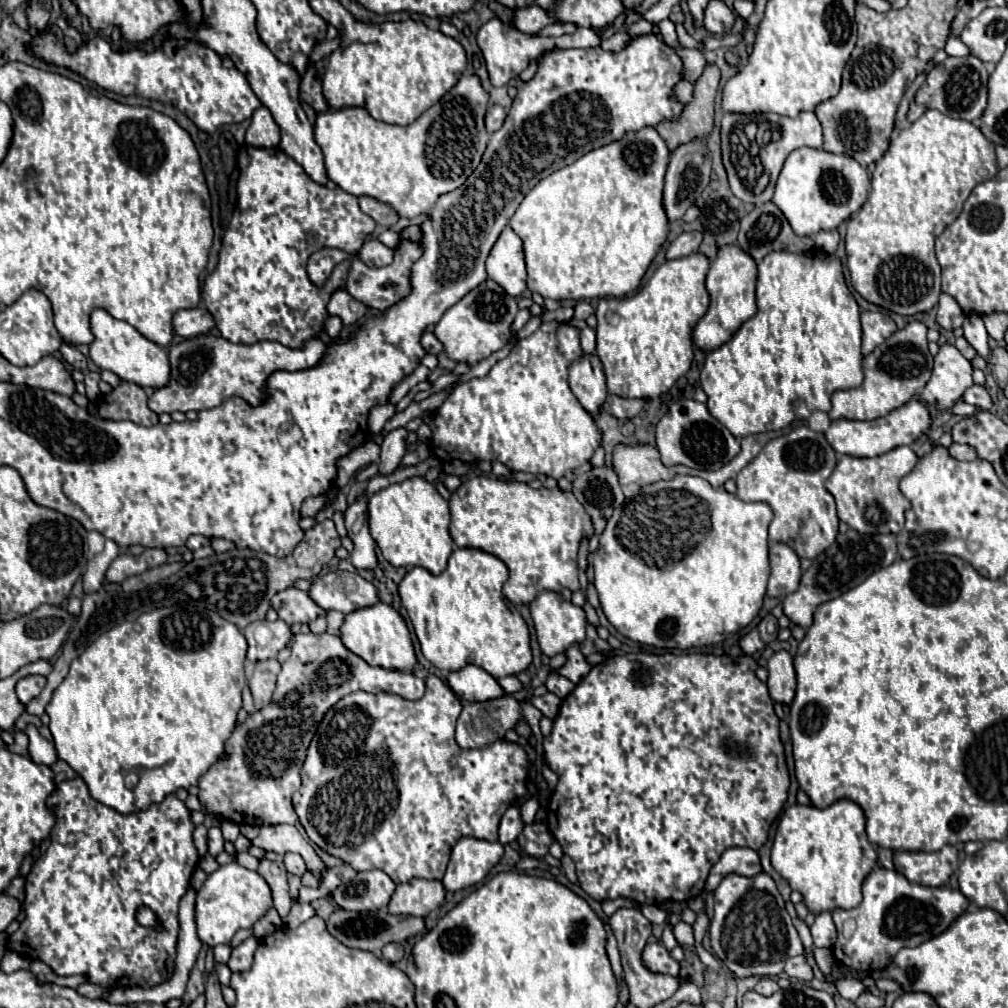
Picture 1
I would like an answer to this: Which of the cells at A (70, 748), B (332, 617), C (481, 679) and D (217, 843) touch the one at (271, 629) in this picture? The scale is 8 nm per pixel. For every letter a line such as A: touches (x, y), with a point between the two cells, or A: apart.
A: touches (246, 643)
B: apart
C: apart
D: apart

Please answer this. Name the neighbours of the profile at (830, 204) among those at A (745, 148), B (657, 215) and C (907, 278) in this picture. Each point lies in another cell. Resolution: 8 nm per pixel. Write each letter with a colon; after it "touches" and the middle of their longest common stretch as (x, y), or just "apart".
A: touches (784, 162)
B: apart
C: touches (865, 201)

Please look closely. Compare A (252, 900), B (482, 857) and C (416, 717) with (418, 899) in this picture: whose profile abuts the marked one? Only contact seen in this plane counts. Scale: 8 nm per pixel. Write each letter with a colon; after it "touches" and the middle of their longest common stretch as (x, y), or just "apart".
A: apart
B: touches (444, 887)
C: touches (421, 878)

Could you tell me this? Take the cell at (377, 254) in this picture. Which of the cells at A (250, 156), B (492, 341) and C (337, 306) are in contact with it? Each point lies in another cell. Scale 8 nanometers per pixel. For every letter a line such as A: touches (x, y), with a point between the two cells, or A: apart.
A: touches (360, 248)
B: apart
C: apart

